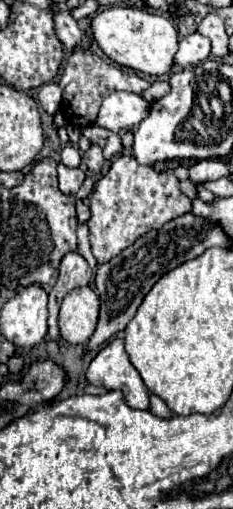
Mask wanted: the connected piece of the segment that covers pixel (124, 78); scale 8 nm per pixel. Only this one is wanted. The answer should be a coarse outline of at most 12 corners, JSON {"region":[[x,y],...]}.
{"region":[[76,46],[58,86],[68,124],[96,122],[102,100],[150,84]]}

